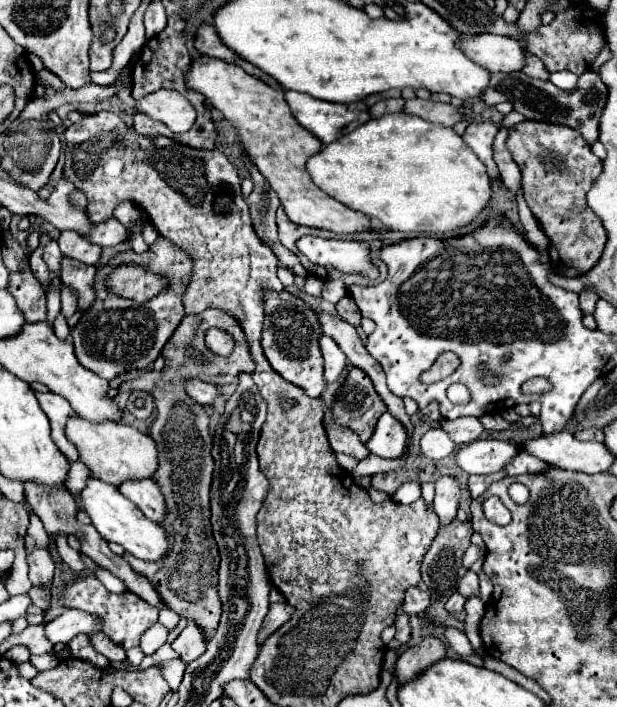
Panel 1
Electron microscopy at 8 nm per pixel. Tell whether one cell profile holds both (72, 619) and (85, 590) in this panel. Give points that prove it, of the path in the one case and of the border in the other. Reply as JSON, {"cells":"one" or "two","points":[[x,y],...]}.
{"cells":"two","points":[[70,609],[79,609],[85,611],[86,613],[93,614],[94,617],[102,618],[102,633]]}

